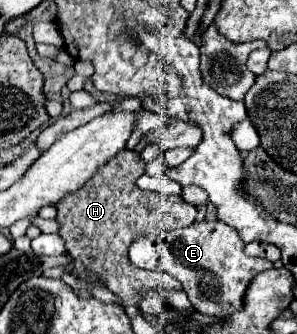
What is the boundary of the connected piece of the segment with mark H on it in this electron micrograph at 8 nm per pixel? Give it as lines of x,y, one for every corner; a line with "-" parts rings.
122,150
112,162
108,162
76,196
62,200
58,208
58,224
60,236
66,242
66,252
72,258
68,268
50,268
44,270
46,278
60,278
64,272
72,276
84,272
98,272
108,290
112,290
124,304
136,304
140,300
138,292
152,288
176,288
182,290
172,276
162,272
148,272
132,268
128,260
128,248
134,240
144,235
157,235
163,230
185,228
196,220
196,206
180,200
180,196
166,196
158,192
144,192
136,188
136,178
144,174
146,164
140,160
136,152

